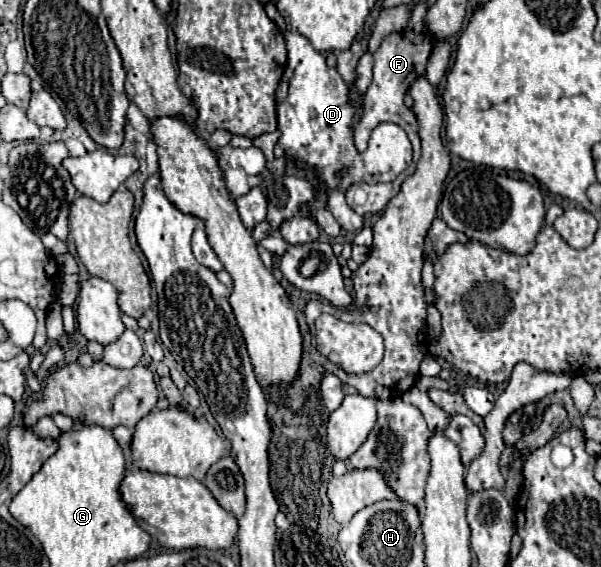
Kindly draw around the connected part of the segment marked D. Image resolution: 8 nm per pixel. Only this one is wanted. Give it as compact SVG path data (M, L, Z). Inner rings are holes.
M285 32L285 42L287 42L287 60L289 62L295 62L297 66L295 66L295 72L293 72L293 78L289 80L289 96L287 96L287 100L283 102L283 104L279 104L277 106L277 116L279 116L279 128L281 128L281 138L279 138L279 146L285 150L285 154L287 156L291 156L291 158L295 158L299 164L305 164L305 166L309 166L311 170L315 170L317 174L319 174L319 178L321 178L321 182L325 184L325 190L327 192L331 192L331 190L335 190L335 188L339 188L341 192L347 192L347 188L351 186L351 184L359 184L359 182L367 182L367 184L375 184L377 182L377 176L375 174L371 174L371 170L375 170L375 168L369 168L369 164L363 164L363 160L359 158L359 152L355 150L355 146L353 146L353 120L355 120L355 106L353 106L353 100L349 98L349 86L343 82L343 78L341 78L341 74L337 72L337 68L329 68L327 64L325 64L325 56L321 54L321 52L317 52L317 50L313 50L313 46L307 42L307 38L303 38L301 34L293 34L293 32ZM343 166L347 166L349 170L347 170L347 176L345 178L337 178L337 170L339 168L343 168Z

